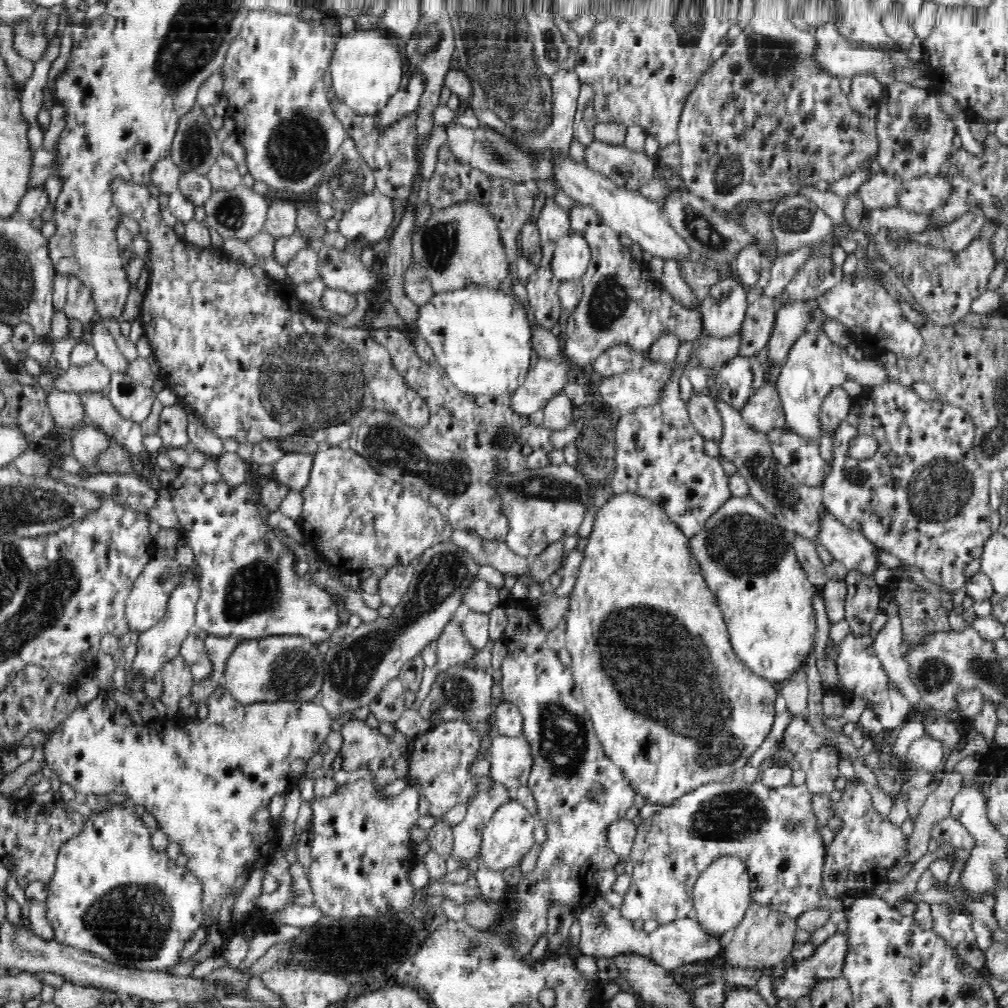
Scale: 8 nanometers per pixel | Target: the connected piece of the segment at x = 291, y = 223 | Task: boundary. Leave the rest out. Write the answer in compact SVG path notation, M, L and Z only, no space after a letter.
M272 199L263 224L264 232L273 238L288 236L297 230L296 205L288 200Z

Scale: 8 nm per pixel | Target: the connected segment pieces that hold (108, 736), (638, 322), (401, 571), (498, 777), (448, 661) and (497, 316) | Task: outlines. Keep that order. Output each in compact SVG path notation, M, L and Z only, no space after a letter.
M220 686L214 690L208 701L208 715L200 722L190 722L184 726L168 726L162 730L162 724L156 724L154 728L148 728L145 724L139 724L118 705L116 700L100 694L92 702L81 704L81 706L72 712L62 724L58 725L50 734L46 734L41 742L42 754L45 764L48 765L52 772L55 772L60 782L70 784L72 790L82 794L100 794L106 795L116 792L124 794L136 804L140 810L145 810L152 814L161 830L168 835L170 842L180 844L180 853L188 858L187 866L198 875L200 883L204 886L205 896L203 899L202 912L203 916L212 916L218 914L224 899L229 893L241 893L248 880L248 873L252 869L255 861L260 858L264 844L268 844L274 834L270 834L270 828L273 828L276 820L269 813L268 807L270 798L278 792L286 792L292 780L298 780L300 774L305 774L308 760L320 750L320 746L326 742L328 734L332 732L332 719L328 711L321 705L319 700L312 701L294 701L294 702L268 702L254 703L245 705L238 702L226 686Z
M574 205L569 217L572 231L578 230L582 233L586 241L590 243L592 251L590 264L580 278L583 284L581 299L577 302L572 314L567 316L566 328L564 328L564 359L570 367L589 367L606 350L616 346L628 346L636 353L647 357L658 338L668 334L690 344L700 341L705 334L700 303L695 307L688 307L664 289L661 282L652 277L650 268L641 260L632 257L630 248L620 242L617 232L612 230L591 206Z
M414 564L394 565L388 567L386 574L377 580L376 594L382 599L382 604L394 608L408 592L414 571Z
M493 714L490 736L492 738L489 750L490 776L495 784L503 786L514 795L520 786L527 784L532 766L529 746L523 735L510 738L498 734Z
M452 618L452 623L446 626L444 633L437 640L437 662L434 666L425 666L422 672L420 690L415 694L416 700L412 708L418 710L420 704L427 697L431 683L436 674L454 665L466 664L476 656L476 647L468 642L468 639L460 631L460 623Z
M468 288L435 293L428 304L420 306L420 335L434 351L436 362L461 392L500 398L514 393L526 380L532 357L531 330L527 313L513 297L500 289Z

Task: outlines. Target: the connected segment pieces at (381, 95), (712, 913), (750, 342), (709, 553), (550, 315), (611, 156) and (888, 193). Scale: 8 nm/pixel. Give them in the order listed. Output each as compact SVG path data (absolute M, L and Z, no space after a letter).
M357 29L337 35L333 56L328 66L336 96L358 115L373 115L398 91L402 78L402 54L395 42L374 29Z
M722 856L706 866L695 882L693 891L694 915L708 933L722 935L741 921L751 903L751 878L740 856Z
M760 295L754 302L747 302L745 317L738 334L740 340L740 357L755 358L758 352L766 347L770 331L774 324L775 312L776 305L773 304L773 299L770 296Z
M749 495L728 498L706 519L703 527L689 538L690 550L698 559L706 583L720 606L733 653L752 672L777 686L805 664L817 635L812 606L816 590L800 564L792 537L793 533L784 527L776 515Z
M542 262L536 266L534 274L531 274L525 282L525 287L530 299L530 305L534 307L536 323L551 330L551 326L558 322L559 296L557 288L561 280L554 275L551 267Z
M592 141L584 150L583 162L590 170L602 173L622 188L638 188L654 178L653 161L645 152L634 152L622 145Z
M883 172L870 174L867 181L858 185L855 195L862 201L866 211L873 208L888 208L897 204L895 194L901 182L902 180L890 178Z

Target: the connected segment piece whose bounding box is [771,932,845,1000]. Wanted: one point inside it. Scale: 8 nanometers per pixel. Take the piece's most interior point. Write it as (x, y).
(827, 962)

